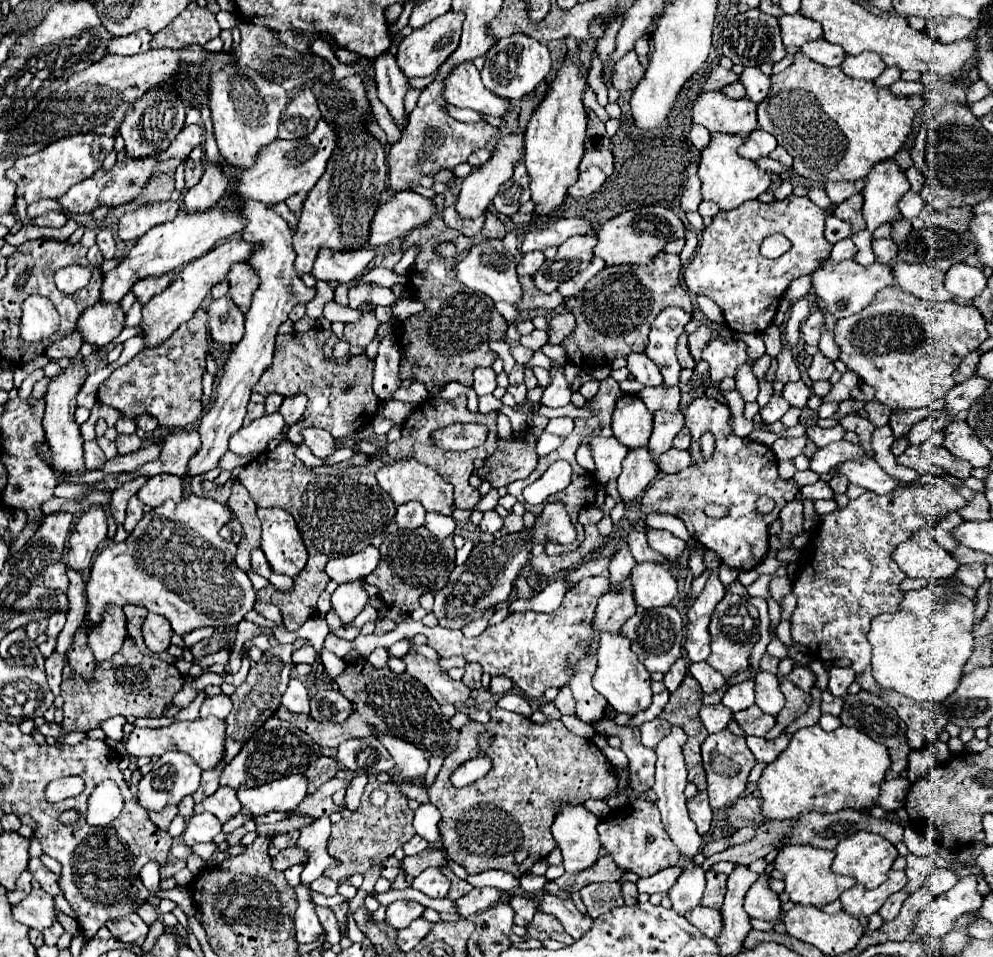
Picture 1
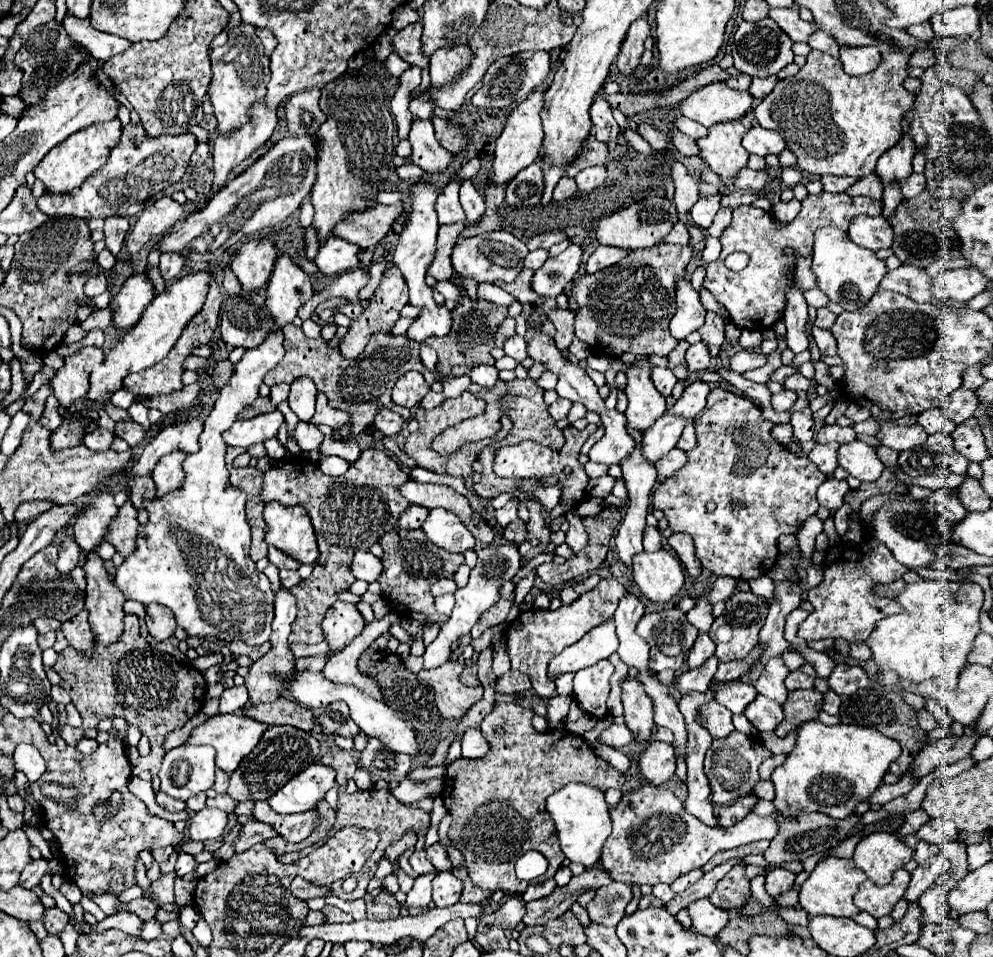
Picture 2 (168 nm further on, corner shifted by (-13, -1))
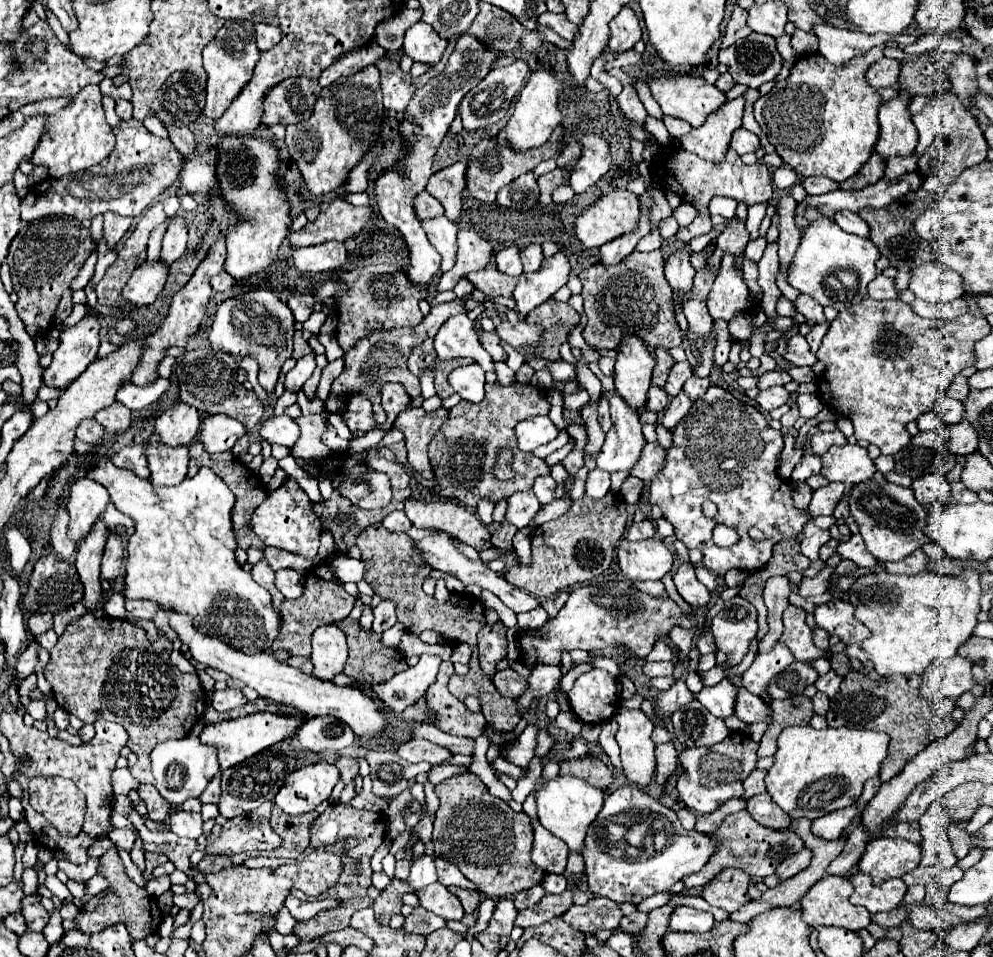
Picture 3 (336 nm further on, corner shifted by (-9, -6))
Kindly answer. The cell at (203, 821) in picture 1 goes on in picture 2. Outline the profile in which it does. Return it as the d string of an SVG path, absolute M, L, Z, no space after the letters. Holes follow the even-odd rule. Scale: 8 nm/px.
M204 807L194 813L188 821L188 837L192 841L210 841L220 839L228 825L228 815L220 809Z

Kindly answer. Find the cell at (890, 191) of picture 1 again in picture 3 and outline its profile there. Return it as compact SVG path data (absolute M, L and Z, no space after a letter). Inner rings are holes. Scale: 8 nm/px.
M898 88L898 94L882 102L878 110L878 124L880 124L880 134L876 142L876 150L880 156L890 158L890 156L906 156L912 154L916 144L918 144L918 130L910 120L910 106L912 96L906 90Z

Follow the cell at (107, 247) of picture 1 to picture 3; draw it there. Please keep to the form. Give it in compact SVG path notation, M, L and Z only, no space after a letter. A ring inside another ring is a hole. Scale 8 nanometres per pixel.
M104 214L104 234L106 234L106 240L108 240L108 246L114 248L116 242L128 232L132 224L132 218L124 218L124 216L118 216L118 214Z

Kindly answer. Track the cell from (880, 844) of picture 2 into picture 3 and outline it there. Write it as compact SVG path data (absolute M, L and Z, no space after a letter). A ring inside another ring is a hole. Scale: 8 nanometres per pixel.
M878 838L868 842L864 856L860 858L860 870L872 876L874 884L882 884L888 878L902 878L918 868L922 860L922 848L902 838Z

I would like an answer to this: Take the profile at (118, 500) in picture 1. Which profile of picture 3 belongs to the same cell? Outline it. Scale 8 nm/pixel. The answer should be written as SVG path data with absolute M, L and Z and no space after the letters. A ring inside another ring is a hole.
M110 532L108 542L106 542L106 550L104 550L104 558L102 558L102 572L100 572L100 578L102 578L102 580L116 580L116 578L120 576L122 560L124 560L122 538L120 538L118 534Z

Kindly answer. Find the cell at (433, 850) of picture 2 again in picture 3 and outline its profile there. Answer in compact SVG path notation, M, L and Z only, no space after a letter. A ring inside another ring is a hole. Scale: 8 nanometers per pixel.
M436 858L436 868L438 868L438 882L442 886L458 886L458 888L468 888L472 892L478 892L478 886L474 886L472 882L468 882L460 870L456 870L456 866L452 866L450 862L444 862L444 858Z

